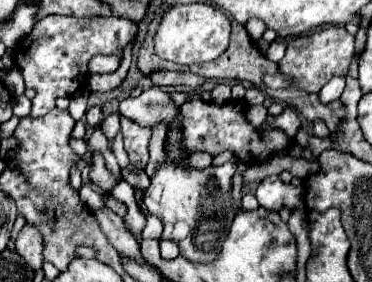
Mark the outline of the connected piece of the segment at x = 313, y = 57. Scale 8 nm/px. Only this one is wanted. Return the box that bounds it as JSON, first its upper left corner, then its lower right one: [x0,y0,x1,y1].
[264,26,354,92]

